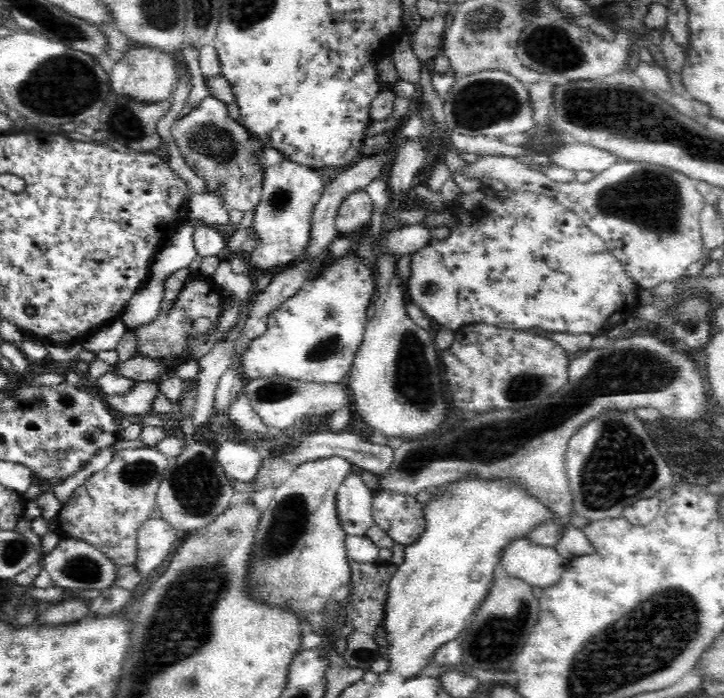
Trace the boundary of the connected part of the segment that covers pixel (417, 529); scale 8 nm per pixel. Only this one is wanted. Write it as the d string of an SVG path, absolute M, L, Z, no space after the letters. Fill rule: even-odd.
M388 490L375 492L373 519L394 543L405 547L415 544L425 534L422 503L413 494Z

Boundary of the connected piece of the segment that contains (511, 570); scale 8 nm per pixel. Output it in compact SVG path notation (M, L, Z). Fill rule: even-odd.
M520 537L510 542L500 558L503 575L521 578L530 586L549 588L568 568L569 560L563 558L556 547L539 546L529 538Z

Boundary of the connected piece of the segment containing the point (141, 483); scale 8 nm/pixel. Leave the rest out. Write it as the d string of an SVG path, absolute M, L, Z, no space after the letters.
M143 446L116 451L111 463L102 470L88 477L82 486L74 490L72 496L62 505L58 514L58 526L60 538L74 537L75 540L84 540L99 550L118 566L134 565L138 555L138 529L145 520L153 516L157 508L157 494L164 471L169 459L155 446Z

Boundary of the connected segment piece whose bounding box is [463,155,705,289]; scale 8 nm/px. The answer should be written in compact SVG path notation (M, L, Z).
M500 155L480 157L474 162L467 163L463 170L470 178L480 181L482 178L494 178L505 184L506 189L542 194L569 208L586 223L590 231L604 240L608 250L624 265L628 276L639 288L654 289L661 282L678 280L687 274L690 264L698 262L703 257L700 219L705 205L704 198L698 193L695 180L670 167L619 160L604 172L595 173L594 178L584 183L557 182L514 157Z

